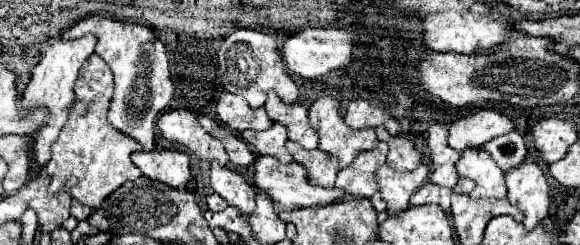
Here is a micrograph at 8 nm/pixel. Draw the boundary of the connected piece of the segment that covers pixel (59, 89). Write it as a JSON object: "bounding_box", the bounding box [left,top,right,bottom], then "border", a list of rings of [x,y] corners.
{"bounding_box":[22,34,96,164],"border":[[[86,34],[82,38],[76,38],[76,40],[58,38],[48,48],[48,52],[42,56],[42,60],[36,64],[36,68],[32,70],[32,78],[24,90],[24,96],[22,96],[22,106],[26,110],[30,110],[34,106],[42,106],[50,112],[50,118],[46,120],[44,128],[34,134],[32,152],[34,152],[34,160],[38,164],[46,164],[50,160],[50,148],[58,140],[62,126],[66,126],[66,122],[68,122],[70,110],[74,106],[74,82],[78,78],[78,70],[82,68],[86,58],[94,52],[94,42],[96,42],[94,34]]]}

